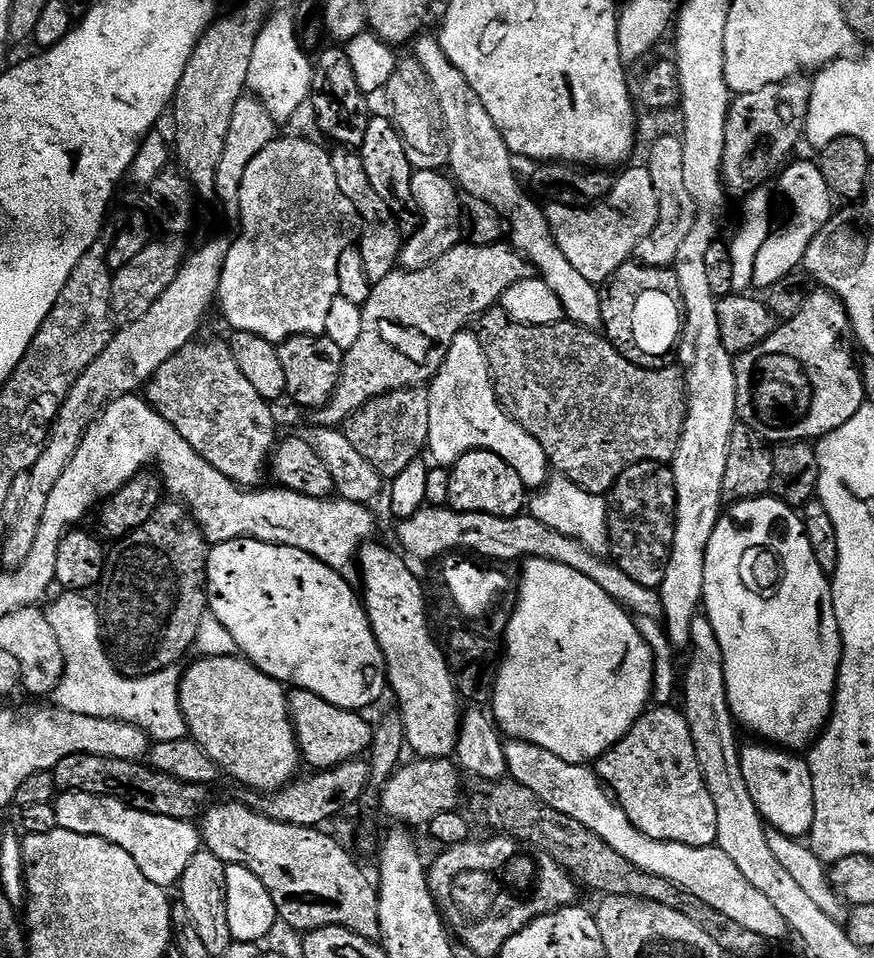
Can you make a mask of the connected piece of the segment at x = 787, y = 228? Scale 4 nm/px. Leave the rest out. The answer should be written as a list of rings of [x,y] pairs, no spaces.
[[[800,160],[789,163],[787,167],[779,173],[780,188],[784,191],[784,196],[788,199],[788,204],[792,207],[793,216],[784,225],[773,227],[772,235],[766,238],[762,250],[758,250],[758,258],[751,261],[752,280],[760,287],[760,290],[767,290],[782,278],[793,275],[803,265],[806,258],[806,250],[814,238],[826,226],[828,220],[833,219],[832,200],[834,193],[829,188],[826,178],[822,178],[822,170],[819,163],[808,160]]]

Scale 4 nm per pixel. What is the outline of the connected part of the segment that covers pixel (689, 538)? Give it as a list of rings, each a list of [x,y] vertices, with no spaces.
[[[693,234],[678,250],[678,258],[674,271],[678,278],[678,286],[684,298],[684,330],[678,345],[679,367],[684,373],[684,383],[688,390],[688,413],[680,446],[676,457],[670,461],[670,467],[676,483],[676,529],[674,530],[674,546],[670,554],[670,562],[666,566],[666,578],[659,586],[660,600],[663,602],[664,614],[662,623],[668,634],[668,641],[673,649],[687,649],[691,645],[690,626],[694,626],[694,618],[701,615],[704,602],[704,583],[706,582],[706,546],[710,546],[710,534],[714,534],[714,526],[718,526],[725,507],[722,482],[726,478],[726,462],[730,454],[730,438],[736,429],[736,365],[732,353],[722,344],[722,330],[718,326],[718,297],[710,290],[708,270],[706,270],[706,254],[708,248],[700,245],[699,235]]]

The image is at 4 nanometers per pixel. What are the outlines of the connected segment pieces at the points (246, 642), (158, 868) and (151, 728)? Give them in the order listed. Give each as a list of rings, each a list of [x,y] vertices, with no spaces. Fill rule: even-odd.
[[[231,540],[221,544],[212,544],[208,550],[208,606],[211,615],[214,615],[230,630],[234,637],[237,649],[256,667],[262,669],[267,676],[280,681],[285,686],[291,686],[296,690],[313,692],[318,698],[326,698],[339,708],[351,708],[353,710],[365,710],[388,688],[388,668],[384,665],[384,655],[376,641],[376,635],[372,633],[372,624],[368,621],[368,614],[364,611],[364,605],[357,589],[347,584],[337,572],[330,566],[326,566],[318,558],[306,554],[297,548],[290,546],[278,546],[261,540]]]
[[[61,791],[54,801],[54,807],[58,814],[58,828],[74,834],[106,838],[122,846],[122,850],[126,850],[126,854],[138,862],[138,870],[142,870],[150,882],[165,890],[171,889],[171,884],[172,887],[179,885],[186,866],[190,866],[190,862],[202,850],[202,832],[195,823],[143,812],[113,796]]]
[[[65,591],[46,608],[50,626],[58,634],[62,646],[64,677],[54,693],[55,707],[65,708],[74,714],[82,714],[99,720],[121,720],[136,724],[155,743],[187,740],[188,723],[180,705],[179,667],[173,666],[149,676],[126,676],[116,669],[108,657],[108,649],[102,639],[102,617],[97,605],[79,592]]]

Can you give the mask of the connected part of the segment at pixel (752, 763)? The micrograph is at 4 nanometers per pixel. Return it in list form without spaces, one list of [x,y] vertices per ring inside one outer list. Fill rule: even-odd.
[[[752,742],[749,746],[741,747],[740,750],[740,765],[742,766],[742,778],[746,778],[746,786],[750,786],[750,798],[754,798],[754,806],[758,806],[760,816],[764,819],[764,823],[768,825],[769,829],[781,832],[793,838],[807,837],[808,833],[812,831],[812,823],[814,822],[814,778],[810,774],[810,766],[807,759],[803,755],[793,754],[791,751],[785,750],[779,746],[769,746],[764,742]]]

